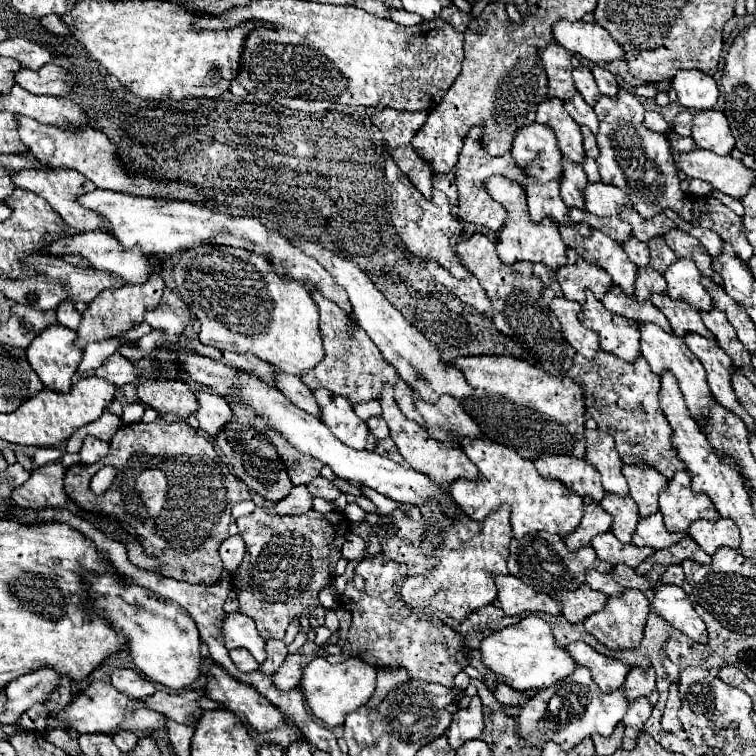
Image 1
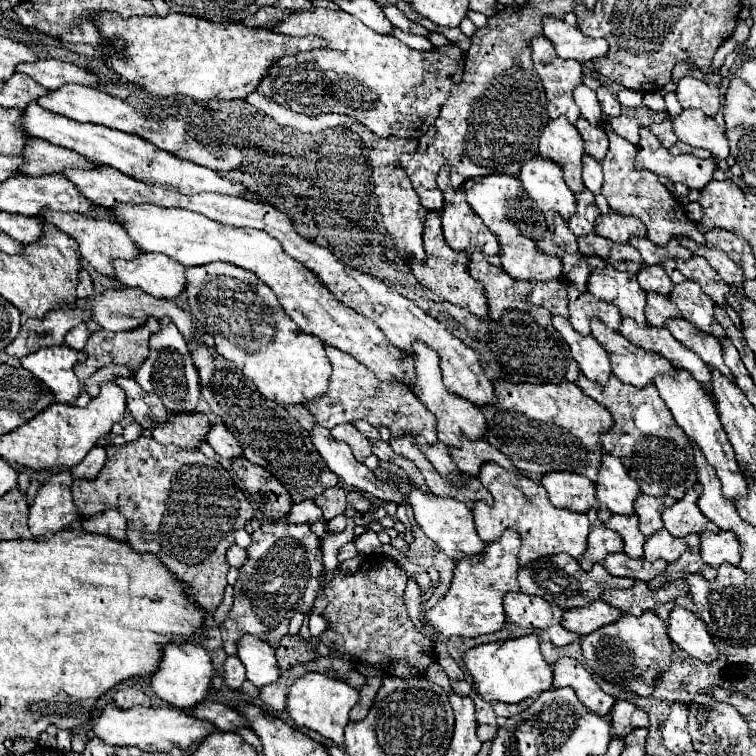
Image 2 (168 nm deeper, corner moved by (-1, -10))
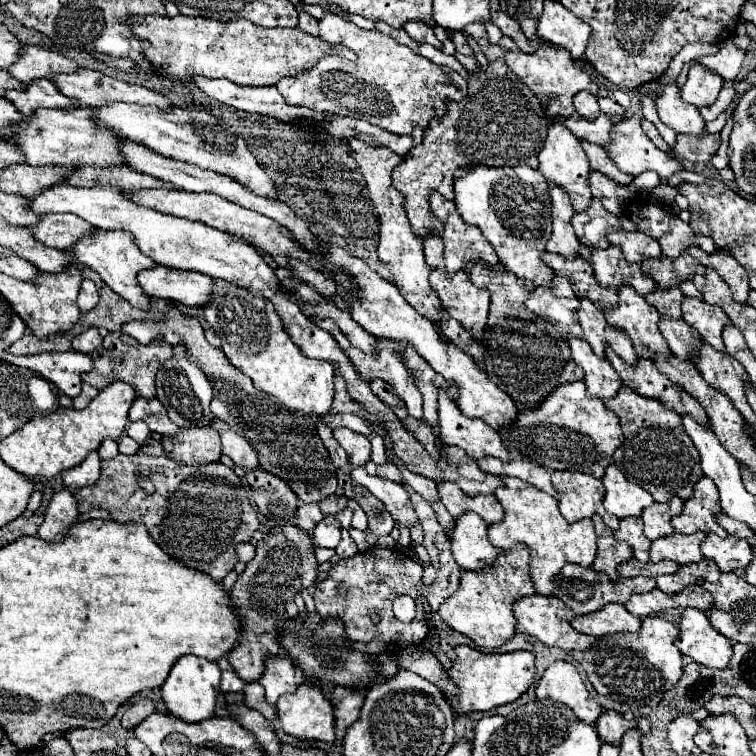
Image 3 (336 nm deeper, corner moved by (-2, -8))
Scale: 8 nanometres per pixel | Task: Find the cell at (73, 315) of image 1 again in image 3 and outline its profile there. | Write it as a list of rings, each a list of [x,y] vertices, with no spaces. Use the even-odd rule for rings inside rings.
[[[89,328],[87,332],[73,338],[73,350],[83,352],[83,354],[91,354],[97,346],[101,346],[101,342],[103,342],[103,338],[99,336],[97,328]]]

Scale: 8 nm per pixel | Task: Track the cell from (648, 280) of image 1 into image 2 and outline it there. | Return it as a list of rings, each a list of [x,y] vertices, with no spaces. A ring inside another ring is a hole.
[[[648,292],[646,296],[646,320],[652,326],[664,326],[672,316],[680,316],[678,308],[670,302],[668,296],[658,296],[658,292]]]

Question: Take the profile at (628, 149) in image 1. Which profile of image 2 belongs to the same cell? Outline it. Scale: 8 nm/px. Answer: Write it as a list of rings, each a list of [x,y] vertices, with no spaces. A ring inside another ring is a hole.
[[[604,122],[604,130],[610,140],[610,148],[606,152],[606,158],[602,160],[604,168],[604,186],[602,194],[606,196],[612,210],[618,214],[632,214],[640,218],[646,224],[646,234],[656,244],[666,244],[674,236],[688,236],[696,240],[698,244],[704,244],[704,234],[698,230],[696,222],[690,222],[682,204],[672,196],[672,192],[660,184],[658,176],[654,172],[648,172],[644,168],[636,168],[636,144],[624,140],[622,136],[616,136],[608,122]]]

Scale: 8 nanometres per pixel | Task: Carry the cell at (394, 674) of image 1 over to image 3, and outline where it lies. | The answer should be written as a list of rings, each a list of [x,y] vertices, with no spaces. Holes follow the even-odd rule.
[[[335,686],[327,690],[327,698],[333,702],[333,714],[335,714],[335,746],[343,742],[347,726],[351,726],[359,718],[359,710],[363,706],[365,692],[353,692],[345,686]]]

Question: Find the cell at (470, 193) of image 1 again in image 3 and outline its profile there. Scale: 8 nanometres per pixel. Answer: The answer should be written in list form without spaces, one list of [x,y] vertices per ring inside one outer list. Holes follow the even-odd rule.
[[[433,192],[431,212],[445,226],[443,242],[445,242],[445,264],[449,274],[463,270],[469,262],[485,262],[489,266],[495,266],[499,262],[493,246],[485,240],[481,230],[465,224],[457,214],[457,208],[453,202]]]

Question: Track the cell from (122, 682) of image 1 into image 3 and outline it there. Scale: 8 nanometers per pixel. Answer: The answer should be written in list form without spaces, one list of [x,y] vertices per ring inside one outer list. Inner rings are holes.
[[[143,698],[143,700],[127,706],[127,710],[125,710],[123,718],[121,718],[121,726],[123,726],[125,730],[133,730],[141,720],[147,718],[147,714],[153,714],[153,712],[155,712],[153,702],[147,700],[147,698]]]

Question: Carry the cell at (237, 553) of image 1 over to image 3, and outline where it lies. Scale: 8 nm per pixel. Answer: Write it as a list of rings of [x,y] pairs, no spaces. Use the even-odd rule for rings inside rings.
[[[253,542],[237,544],[237,556],[239,556],[239,560],[243,560],[243,562],[253,560],[253,556],[255,556],[255,546],[253,546]]]

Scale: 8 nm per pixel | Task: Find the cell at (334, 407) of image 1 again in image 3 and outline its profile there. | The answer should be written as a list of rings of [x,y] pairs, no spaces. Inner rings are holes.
[[[335,428],[333,438],[341,444],[341,448],[347,452],[347,460],[355,466],[363,466],[371,456],[371,444],[369,438],[363,434],[357,434],[349,428]]]

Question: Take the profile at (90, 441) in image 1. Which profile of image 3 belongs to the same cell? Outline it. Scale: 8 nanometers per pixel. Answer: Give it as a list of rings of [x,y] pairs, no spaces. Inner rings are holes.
[[[91,452],[85,462],[81,462],[79,466],[75,466],[71,470],[65,470],[61,476],[63,476],[65,488],[71,490],[71,492],[75,492],[75,490],[79,490],[83,486],[89,486],[89,484],[97,482],[99,472],[101,472],[99,454],[97,452]]]

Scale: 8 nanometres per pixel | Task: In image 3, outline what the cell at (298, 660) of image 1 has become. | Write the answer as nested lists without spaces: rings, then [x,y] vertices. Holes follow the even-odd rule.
[[[257,682],[245,684],[243,696],[245,696],[245,702],[243,702],[245,706],[249,706],[249,708],[253,708],[253,710],[259,710],[267,720],[277,718],[275,706],[271,706],[271,704],[265,702],[265,692],[263,692],[263,686],[261,686],[261,684],[257,684]]]

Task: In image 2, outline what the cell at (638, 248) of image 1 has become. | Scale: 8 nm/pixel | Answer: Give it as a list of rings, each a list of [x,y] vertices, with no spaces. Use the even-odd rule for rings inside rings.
[[[644,266],[638,272],[638,282],[646,292],[660,292],[660,294],[670,294],[672,282],[662,270],[662,266]]]

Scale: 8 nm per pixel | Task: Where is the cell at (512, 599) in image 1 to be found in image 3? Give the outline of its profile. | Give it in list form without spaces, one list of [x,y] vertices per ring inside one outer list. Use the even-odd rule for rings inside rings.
[[[541,594],[525,596],[513,604],[513,610],[515,610],[515,618],[521,630],[527,632],[529,636],[535,636],[545,646],[557,646],[563,650],[587,650],[595,642],[593,636],[581,634],[571,628],[571,620],[577,618],[577,614],[569,606],[565,606],[559,598],[545,598]]]

